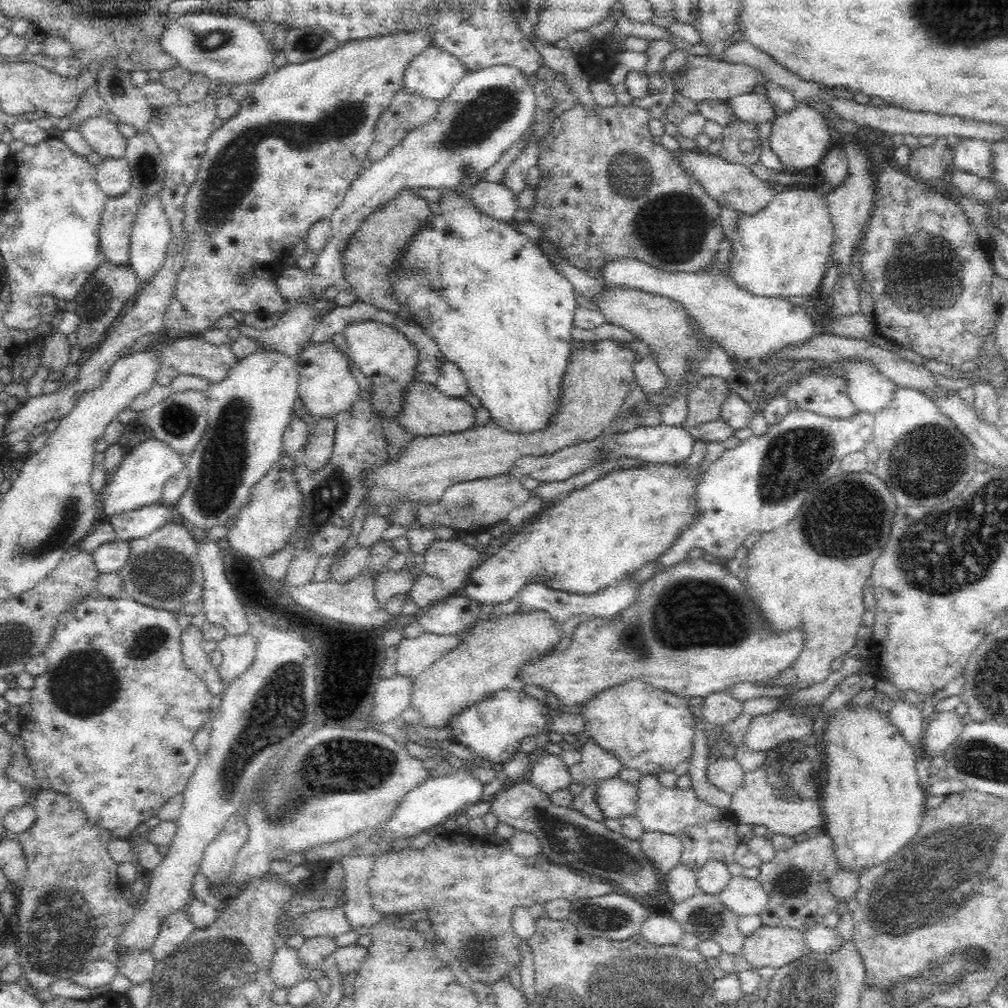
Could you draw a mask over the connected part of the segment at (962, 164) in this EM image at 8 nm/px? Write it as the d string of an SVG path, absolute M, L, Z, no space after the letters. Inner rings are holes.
M960 139L953 152L953 169L991 180L993 154L990 145L986 140Z

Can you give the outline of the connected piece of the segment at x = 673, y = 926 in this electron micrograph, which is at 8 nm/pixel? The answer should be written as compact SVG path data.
M651 914L640 930L646 942L656 947L672 947L684 938L682 927L674 917Z

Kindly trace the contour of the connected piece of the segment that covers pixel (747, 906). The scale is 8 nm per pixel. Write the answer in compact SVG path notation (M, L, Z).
M732 876L728 887L720 892L719 901L732 913L740 916L763 912L768 897L754 878Z

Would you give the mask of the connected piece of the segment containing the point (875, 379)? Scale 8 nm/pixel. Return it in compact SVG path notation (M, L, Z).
M846 360L846 362L842 361L842 364L844 365L836 365L834 368L842 372L842 378L846 380L849 386L851 402L859 412L877 415L890 407L898 388L893 380L890 380L889 377L882 374L877 368L874 368L867 362L860 362L859 360L851 362L851 360Z

